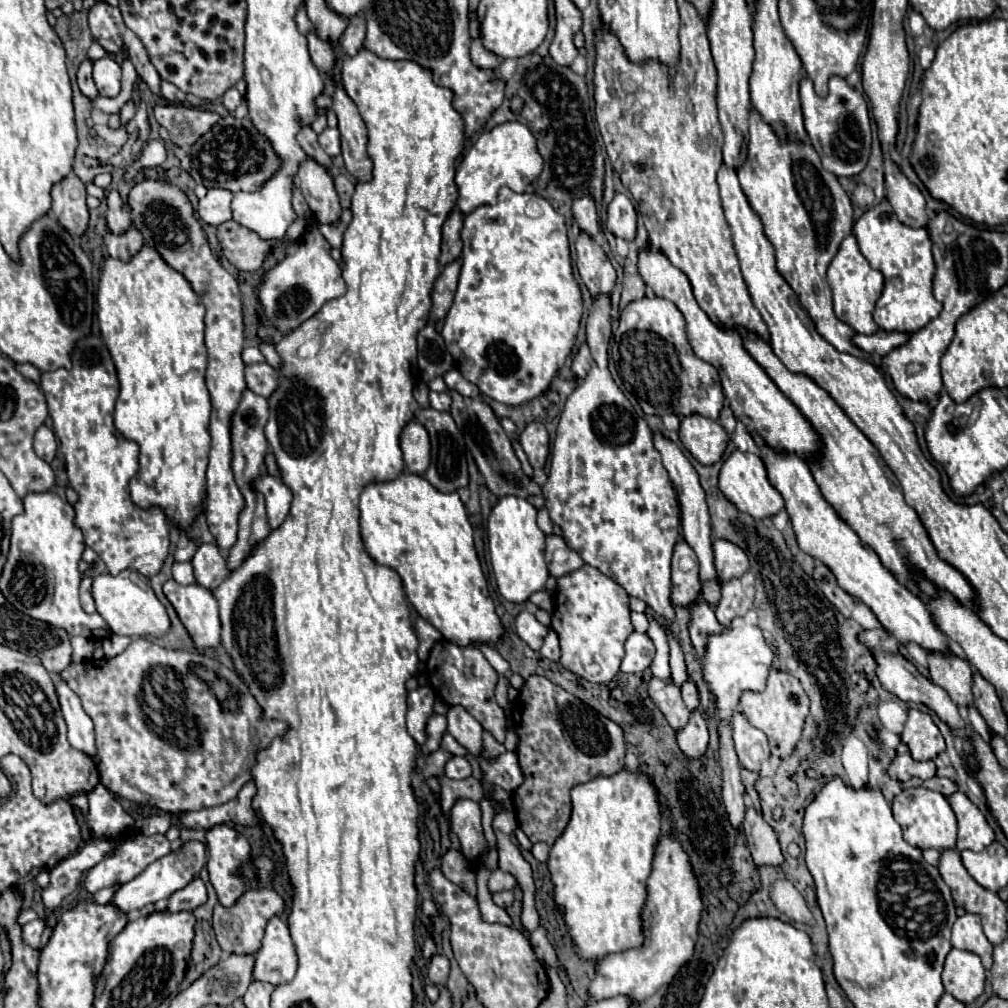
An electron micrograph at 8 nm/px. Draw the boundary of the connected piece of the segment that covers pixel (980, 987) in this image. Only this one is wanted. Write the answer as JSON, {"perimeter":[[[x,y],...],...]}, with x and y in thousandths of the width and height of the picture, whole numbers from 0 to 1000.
{"perimeter":[[[944,941],[935,963],[937,981],[954,995],[964,995],[976,985],[978,967],[972,949],[962,943]]]}

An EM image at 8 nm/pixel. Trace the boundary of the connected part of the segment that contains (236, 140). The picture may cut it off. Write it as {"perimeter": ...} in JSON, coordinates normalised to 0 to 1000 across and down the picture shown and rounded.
{"perimeter":[[[226,114],[218,118],[206,130],[206,134],[200,134],[200,138],[196,138],[190,146],[181,148],[179,164],[192,176],[194,182],[200,182],[202,186],[218,186],[226,189],[256,189],[260,182],[276,170],[278,158],[246,116],[232,118],[230,114]]]}

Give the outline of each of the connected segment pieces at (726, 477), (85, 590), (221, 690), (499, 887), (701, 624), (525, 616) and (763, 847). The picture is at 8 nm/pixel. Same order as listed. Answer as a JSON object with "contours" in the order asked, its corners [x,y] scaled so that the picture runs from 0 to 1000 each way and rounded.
{"contours":[[[[726,447],[724,453],[716,459],[712,481],[714,481],[714,487],[720,491],[720,495],[724,495],[724,499],[728,499],[732,503],[732,507],[740,507],[742,511],[748,511],[748,515],[766,513],[778,503],[776,491],[762,477],[758,457],[748,449]]],[[[83,572],[81,574],[81,580],[79,580],[79,598],[81,598],[81,604],[85,608],[93,608],[95,606],[93,594],[91,594],[91,588],[89,588],[89,582],[91,582],[91,574]]],[[[143,632],[133,634],[123,648],[111,652],[111,654],[91,654],[85,658],[69,658],[69,662],[65,666],[60,668],[62,674],[65,674],[67,682],[79,691],[81,701],[85,705],[85,709],[93,715],[95,721],[95,741],[97,741],[97,749],[99,749],[99,777],[103,781],[107,781],[111,787],[133,795],[137,799],[151,799],[155,803],[161,803],[165,807],[179,807],[179,805],[194,805],[200,801],[212,801],[212,799],[220,799],[228,793],[232,793],[236,789],[236,785],[248,775],[248,763],[254,757],[254,747],[258,743],[264,743],[270,733],[276,729],[280,731],[286,725],[286,717],[280,715],[272,715],[272,713],[262,713],[260,703],[256,701],[254,693],[248,689],[244,678],[240,678],[240,674],[226,664],[224,660],[220,660],[214,654],[208,654],[200,648],[194,646],[171,646],[171,644],[163,644]]],[[[498,862],[488,864],[486,874],[484,874],[484,882],[486,882],[486,886],[502,884],[502,882],[510,882],[510,878],[512,878],[512,872],[510,872],[506,866],[500,866]]],[[[690,596],[687,602],[687,620],[685,620],[685,634],[690,648],[696,652],[700,648],[700,638],[704,630],[714,630],[716,622],[708,612],[708,606],[700,602],[700,598]]],[[[520,604],[516,610],[512,610],[512,626],[514,626],[516,634],[524,638],[526,644],[534,646],[540,638],[544,622],[540,622],[526,606]]],[[[740,803],[738,811],[738,828],[742,832],[742,842],[750,858],[776,858],[778,850],[772,838],[772,832],[766,820],[756,813],[756,809],[748,803]]]]}

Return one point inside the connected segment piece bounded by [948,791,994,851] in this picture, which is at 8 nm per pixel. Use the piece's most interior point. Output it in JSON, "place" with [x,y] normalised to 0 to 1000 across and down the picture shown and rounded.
{"place":[966,826]}

